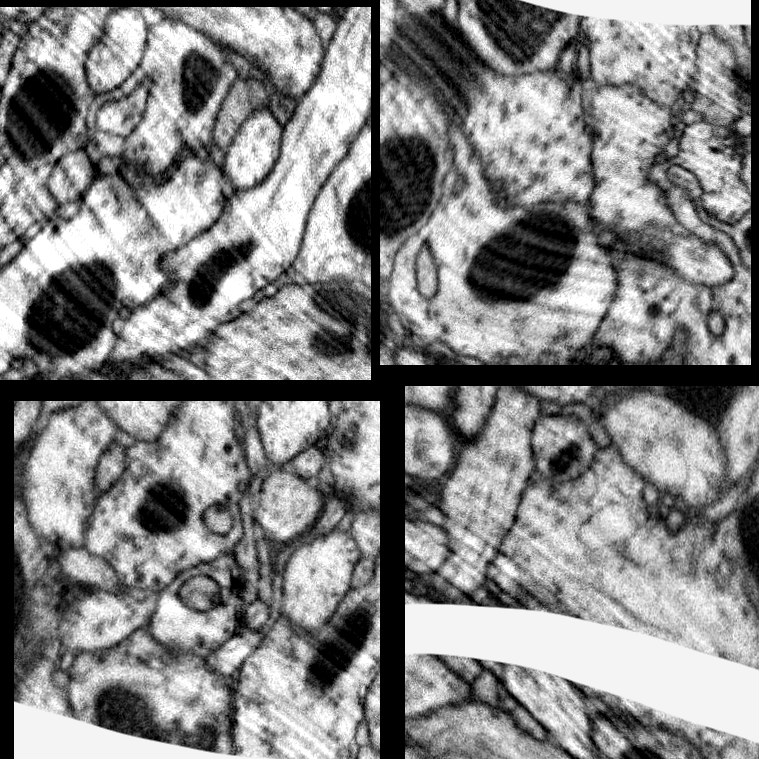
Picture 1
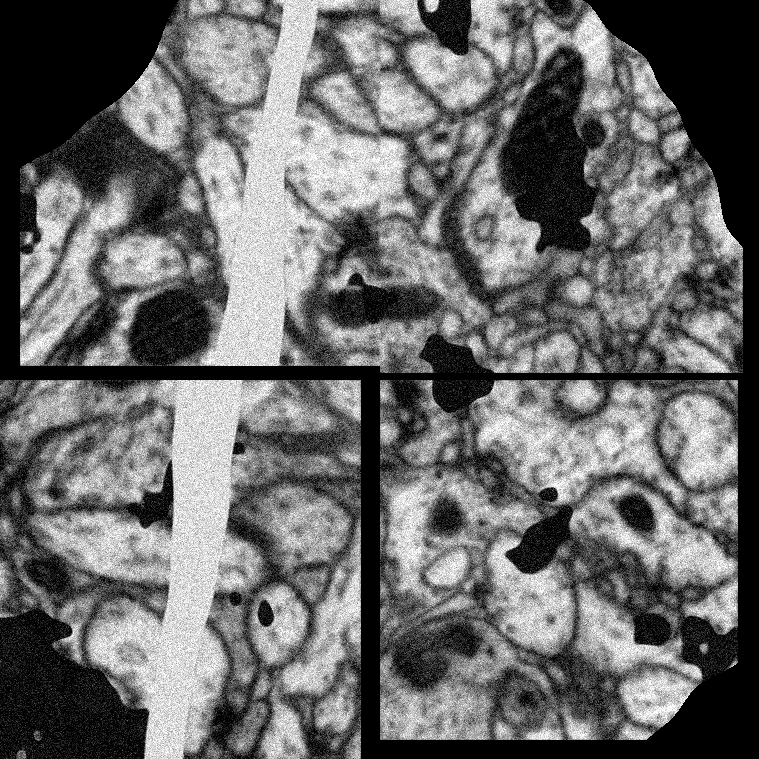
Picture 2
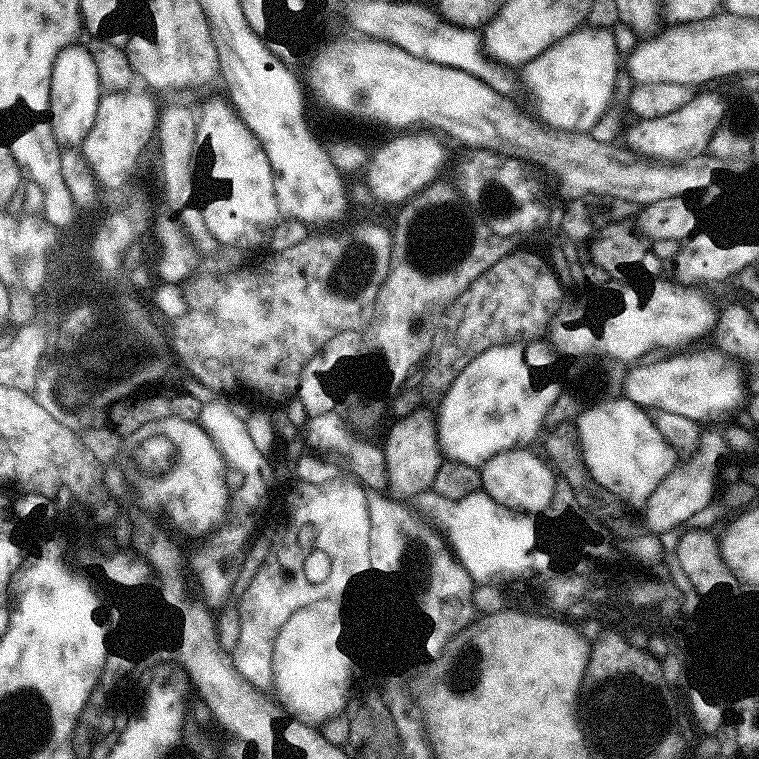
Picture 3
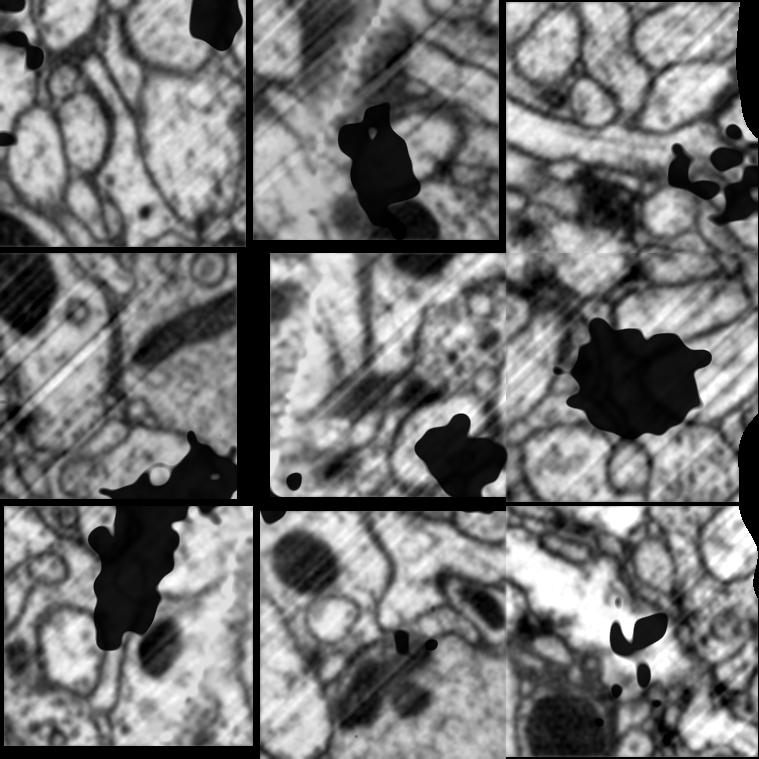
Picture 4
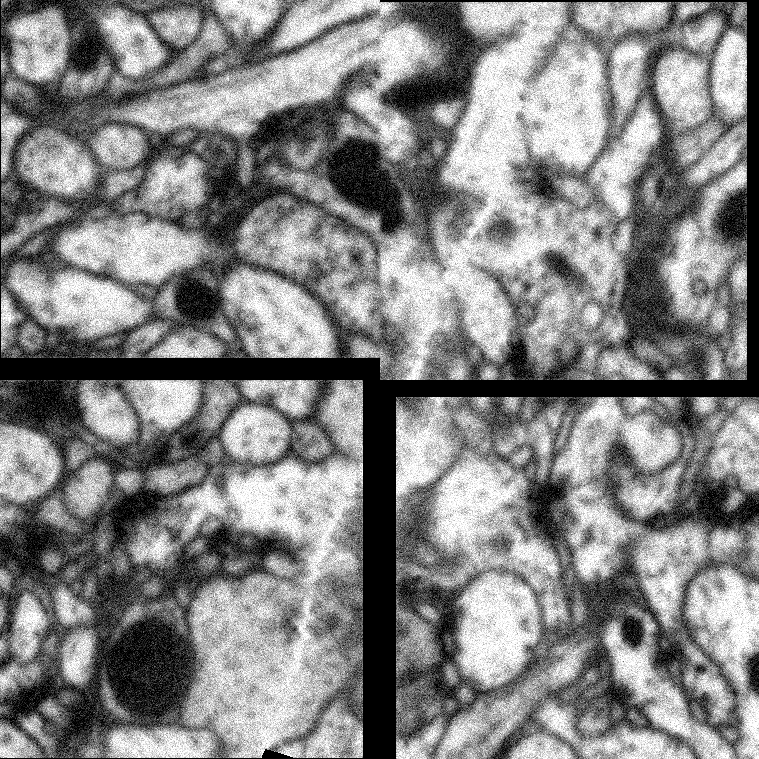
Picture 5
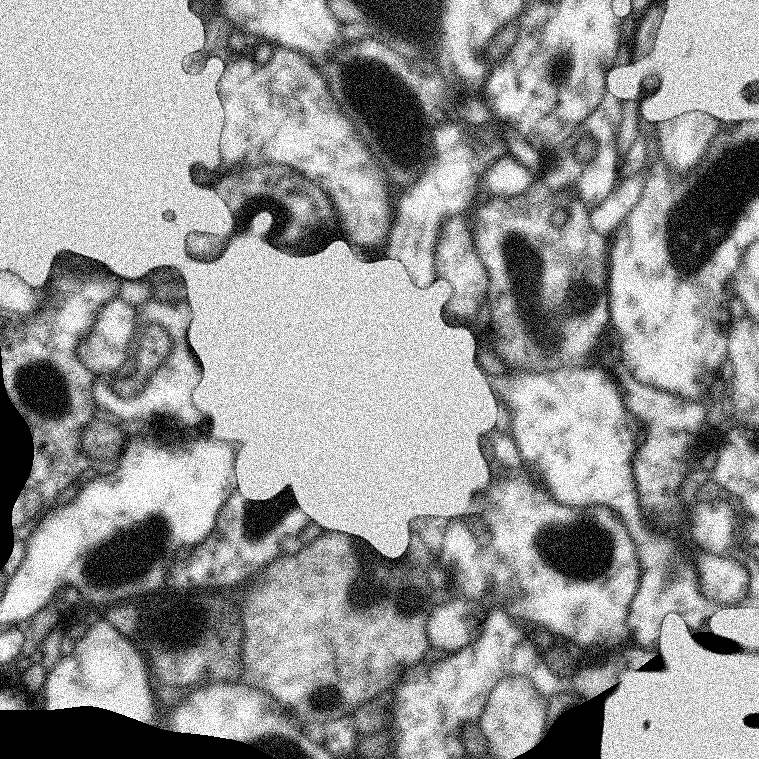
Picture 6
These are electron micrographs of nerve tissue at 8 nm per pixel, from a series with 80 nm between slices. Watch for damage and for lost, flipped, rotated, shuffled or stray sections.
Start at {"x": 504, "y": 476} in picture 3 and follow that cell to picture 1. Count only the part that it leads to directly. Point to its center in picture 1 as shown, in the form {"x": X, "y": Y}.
{"x": 258, "y": 146}

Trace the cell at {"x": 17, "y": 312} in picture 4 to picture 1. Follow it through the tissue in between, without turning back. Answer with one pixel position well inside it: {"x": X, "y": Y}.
{"x": 305, "y": 695}

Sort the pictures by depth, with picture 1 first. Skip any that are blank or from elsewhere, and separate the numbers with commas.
1, 6, 4, 2, 5, 3

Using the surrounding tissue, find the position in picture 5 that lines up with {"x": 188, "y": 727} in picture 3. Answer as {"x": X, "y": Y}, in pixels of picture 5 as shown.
{"x": 613, "y": 682}

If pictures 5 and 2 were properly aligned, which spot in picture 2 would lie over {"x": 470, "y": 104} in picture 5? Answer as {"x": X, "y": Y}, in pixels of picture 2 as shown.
{"x": 204, "y": 190}

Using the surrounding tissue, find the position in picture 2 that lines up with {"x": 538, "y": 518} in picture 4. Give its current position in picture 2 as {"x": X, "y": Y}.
{"x": 252, "y": 684}

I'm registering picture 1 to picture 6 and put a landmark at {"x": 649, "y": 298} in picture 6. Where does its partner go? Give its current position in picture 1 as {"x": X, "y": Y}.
{"x": 283, "y": 727}

